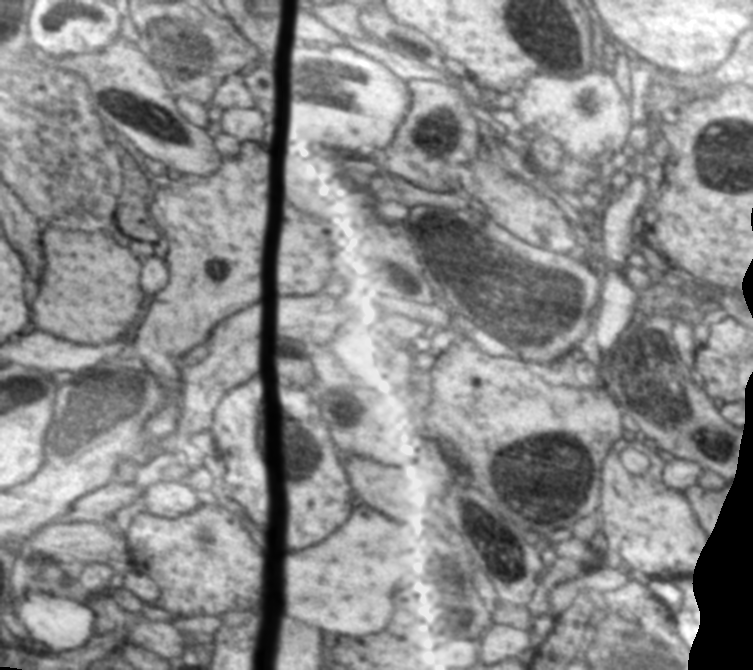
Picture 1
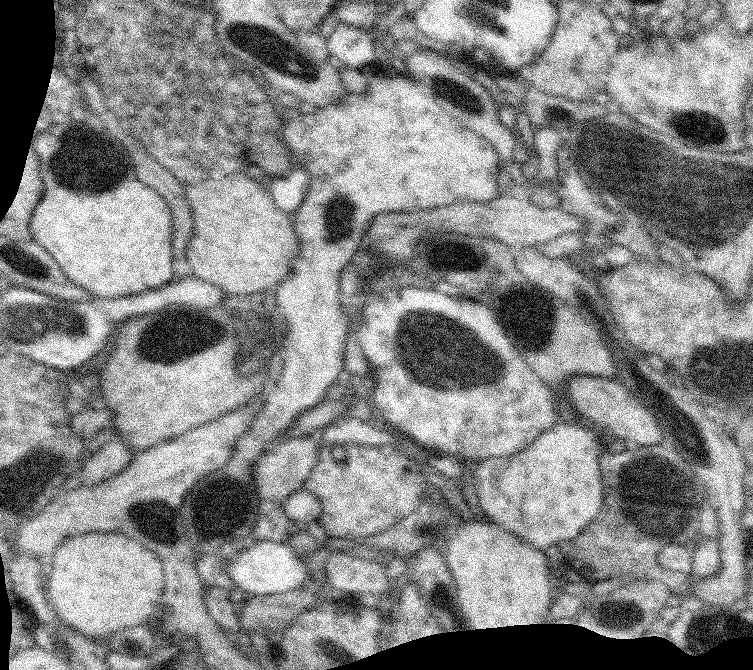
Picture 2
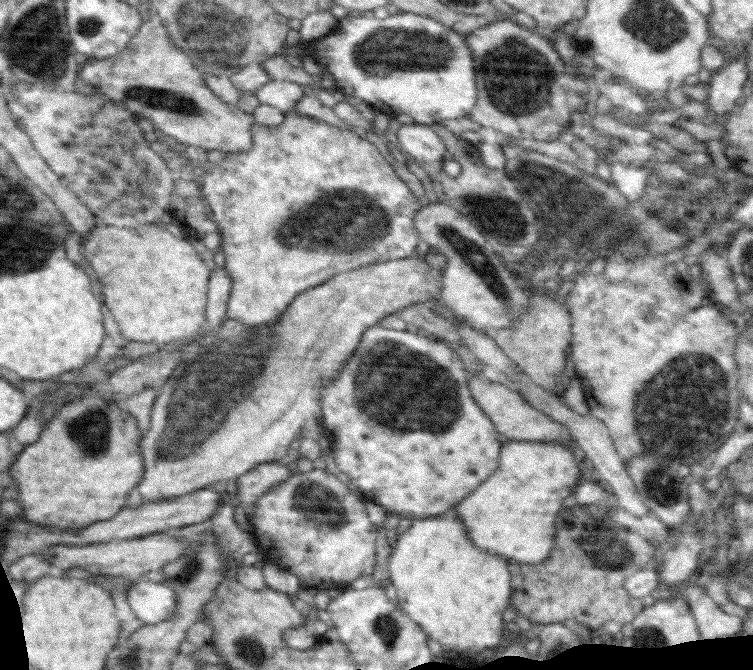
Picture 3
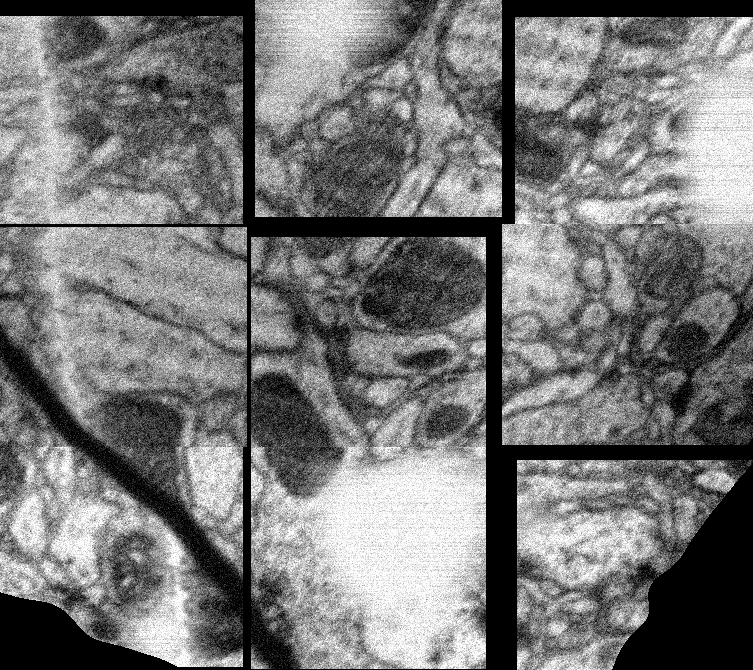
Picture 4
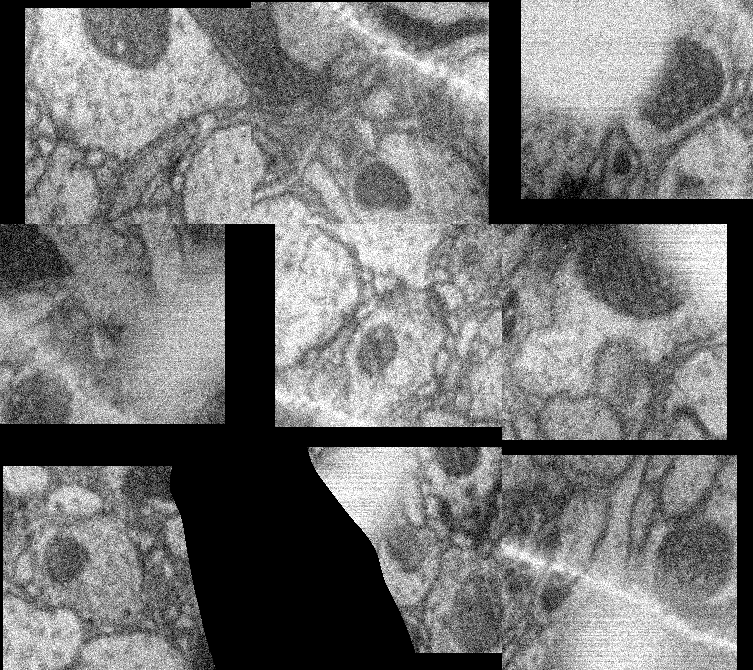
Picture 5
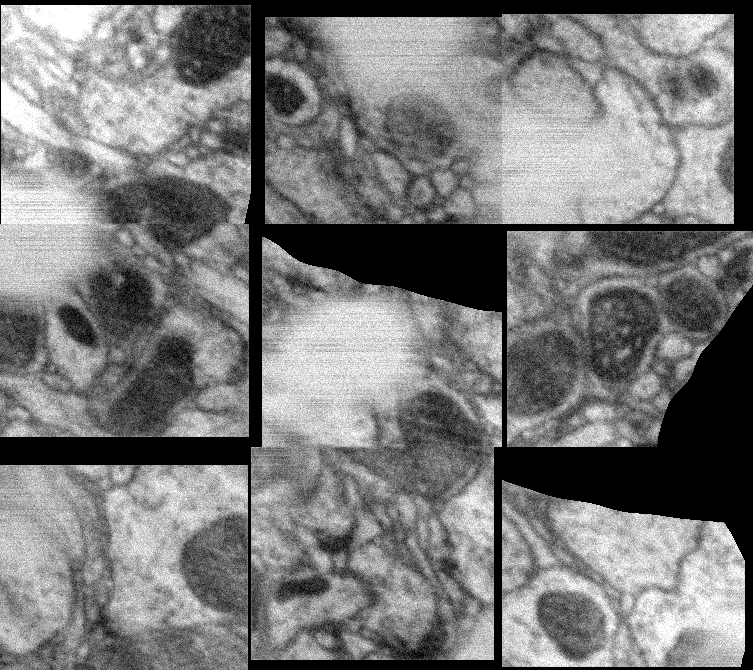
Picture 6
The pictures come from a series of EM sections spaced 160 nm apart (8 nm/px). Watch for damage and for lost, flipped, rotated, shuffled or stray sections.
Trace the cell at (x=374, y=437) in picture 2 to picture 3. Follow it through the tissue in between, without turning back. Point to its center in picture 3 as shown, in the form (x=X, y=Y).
(x=259, y=481)

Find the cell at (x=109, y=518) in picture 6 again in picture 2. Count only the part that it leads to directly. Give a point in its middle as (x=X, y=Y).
(x=393, y=149)

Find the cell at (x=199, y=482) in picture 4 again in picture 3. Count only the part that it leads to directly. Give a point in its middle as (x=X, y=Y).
(x=538, y=342)

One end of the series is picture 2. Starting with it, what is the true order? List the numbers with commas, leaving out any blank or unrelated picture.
2, 1, 3, 5, 6, 4

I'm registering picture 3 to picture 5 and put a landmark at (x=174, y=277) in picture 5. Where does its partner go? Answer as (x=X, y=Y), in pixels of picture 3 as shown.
(x=722, y=213)

